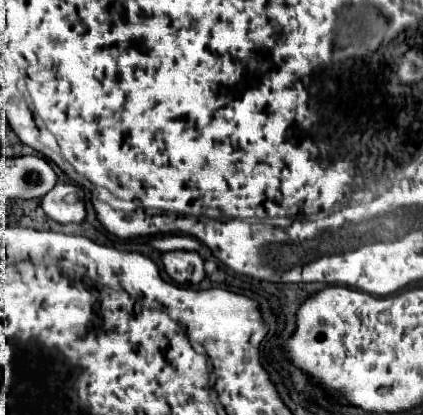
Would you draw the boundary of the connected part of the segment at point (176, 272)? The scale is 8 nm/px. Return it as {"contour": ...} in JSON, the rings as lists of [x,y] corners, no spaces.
{"contour":[[[185,250],[165,252],[163,266],[165,272],[171,276],[171,280],[181,286],[197,286],[205,278],[203,258],[199,256],[199,252],[185,252]]]}

